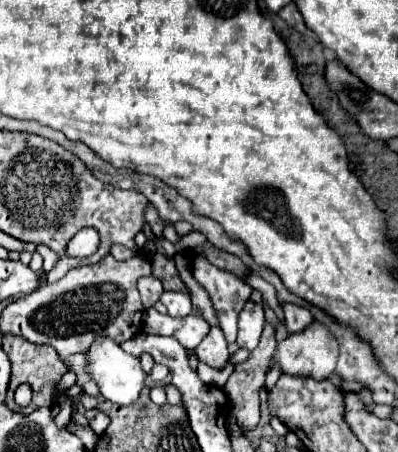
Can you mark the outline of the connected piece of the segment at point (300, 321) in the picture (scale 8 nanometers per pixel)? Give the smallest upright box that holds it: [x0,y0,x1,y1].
[283,306,311,334]

